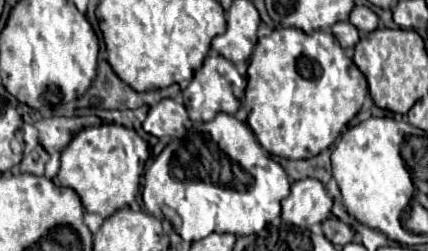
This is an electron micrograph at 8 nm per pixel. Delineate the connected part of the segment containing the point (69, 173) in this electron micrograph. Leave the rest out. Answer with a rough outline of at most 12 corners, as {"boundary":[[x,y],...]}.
{"boundary":[[120,124],[82,128],[56,180],[86,212],[134,202],[148,143]]}

